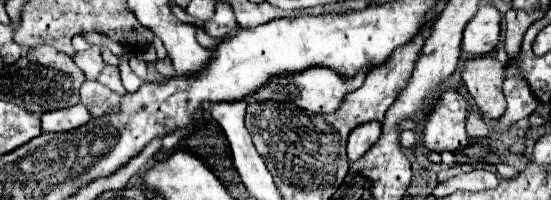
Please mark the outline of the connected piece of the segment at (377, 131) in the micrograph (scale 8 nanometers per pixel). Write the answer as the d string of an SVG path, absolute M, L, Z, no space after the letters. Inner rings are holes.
M367 122L357 126L351 134L349 134L349 142L347 142L347 156L349 162L359 160L381 136L381 124L379 122Z

